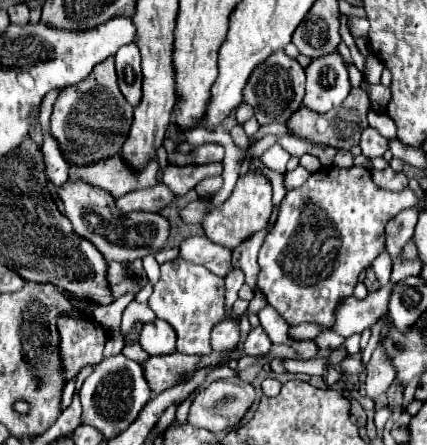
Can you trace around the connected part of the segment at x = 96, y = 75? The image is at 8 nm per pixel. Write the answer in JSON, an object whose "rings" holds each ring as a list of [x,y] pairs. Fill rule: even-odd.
{"rings":[[[108,58],[106,62],[94,66],[90,78],[84,78],[82,82],[78,82],[78,86],[68,86],[60,92],[50,118],[50,130],[58,138],[60,148],[68,154],[66,160],[82,166],[100,158],[108,158],[122,150],[132,124],[132,112],[134,108],[118,90],[114,58]]]}

